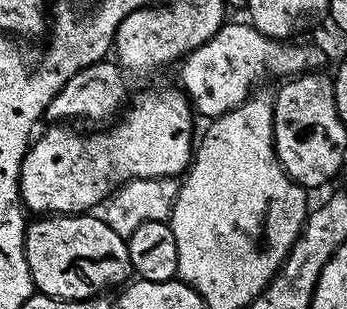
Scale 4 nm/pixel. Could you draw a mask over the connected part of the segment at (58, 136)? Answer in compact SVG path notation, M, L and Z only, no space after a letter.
M178 87L146 89L135 99L134 106L132 105L133 101L113 124L103 128L106 129L103 133L94 133L91 137L77 133L74 130L77 128L66 123L51 124L49 126L51 129L46 129L43 133L41 130L33 138L30 148L26 150L20 167L18 196L22 198L23 206L31 214L34 212L34 215L90 213L97 210L94 208L98 204L99 208L115 190L125 185L127 181L156 179L157 177L177 178L185 174L196 152L196 133L194 137L196 114L185 93Z

